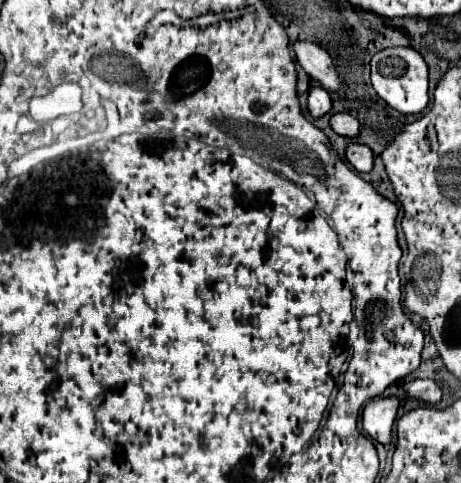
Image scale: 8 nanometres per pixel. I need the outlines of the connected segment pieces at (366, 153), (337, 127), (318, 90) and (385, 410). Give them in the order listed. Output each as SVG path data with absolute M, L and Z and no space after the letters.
M350 143L346 147L346 159L356 171L372 171L372 163L374 163L372 151L362 143Z
M334 113L330 117L330 127L334 129L334 133L338 135L346 135L346 137L354 137L358 135L358 121L350 115L350 113Z
M312 85L308 91L308 109L312 113L312 117L322 117L332 109L332 101L326 89Z
M380 397L366 405L362 425L368 431L370 437L374 437L382 445L390 445L392 441L392 425L398 411L398 399L396 397Z

